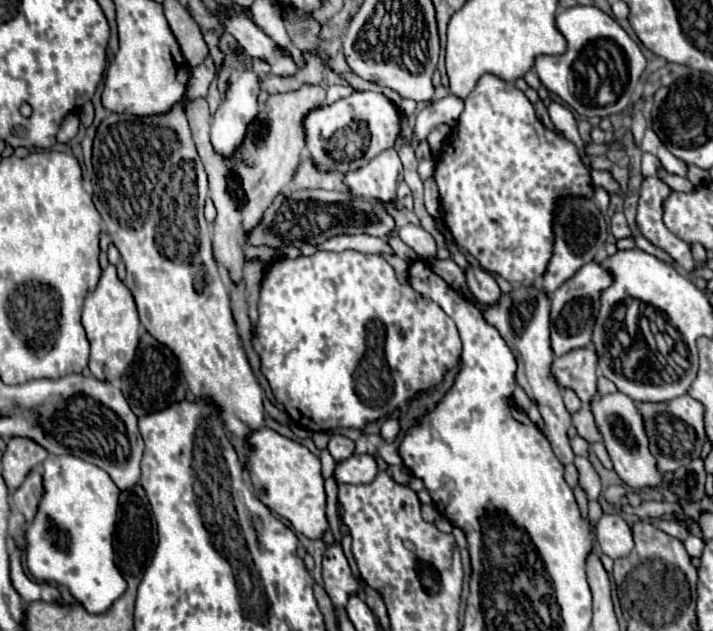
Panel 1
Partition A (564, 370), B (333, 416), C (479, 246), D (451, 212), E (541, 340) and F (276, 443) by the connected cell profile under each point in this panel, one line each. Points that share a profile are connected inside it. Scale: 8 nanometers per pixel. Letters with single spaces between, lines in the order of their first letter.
A
B
C D
E
F

